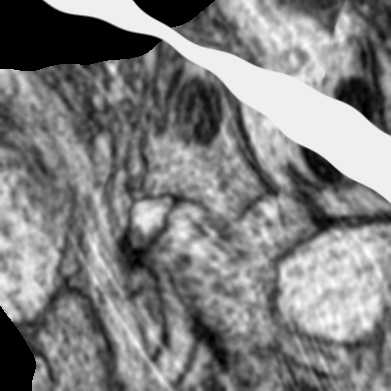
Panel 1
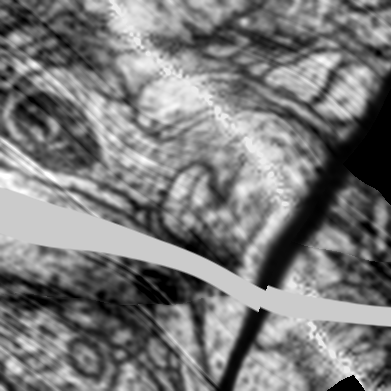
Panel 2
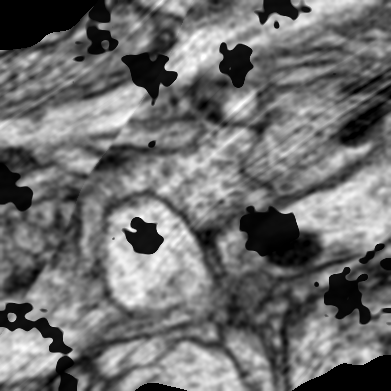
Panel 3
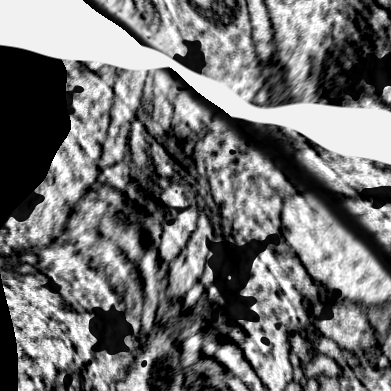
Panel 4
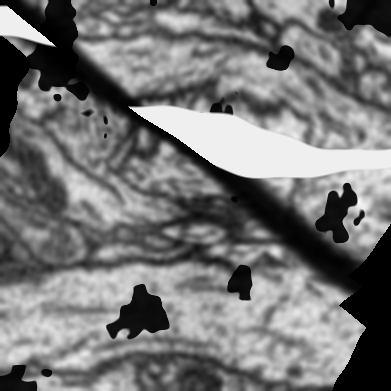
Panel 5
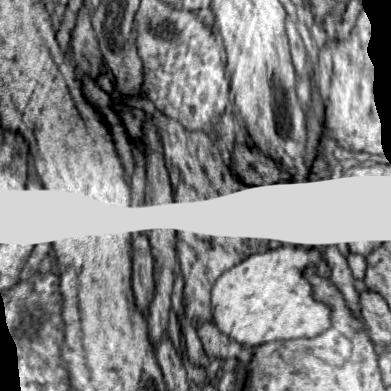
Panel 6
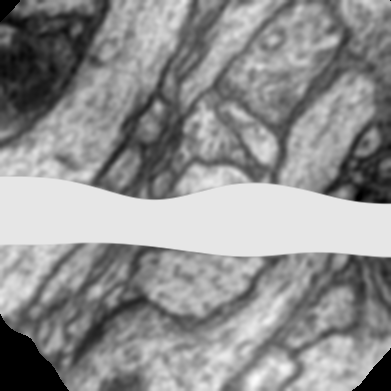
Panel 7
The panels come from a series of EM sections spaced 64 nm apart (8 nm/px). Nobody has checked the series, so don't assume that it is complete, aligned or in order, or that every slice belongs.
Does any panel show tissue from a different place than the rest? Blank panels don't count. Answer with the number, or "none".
none

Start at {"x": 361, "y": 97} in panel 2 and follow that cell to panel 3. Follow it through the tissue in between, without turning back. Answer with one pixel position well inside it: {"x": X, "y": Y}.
{"x": 79, "y": 161}

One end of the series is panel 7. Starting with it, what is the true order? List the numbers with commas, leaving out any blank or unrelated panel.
7, 5, 6, 3, 1, 4, 2

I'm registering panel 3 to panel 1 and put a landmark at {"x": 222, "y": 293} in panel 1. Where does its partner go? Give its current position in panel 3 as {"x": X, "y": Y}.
{"x": 163, "y": 166}

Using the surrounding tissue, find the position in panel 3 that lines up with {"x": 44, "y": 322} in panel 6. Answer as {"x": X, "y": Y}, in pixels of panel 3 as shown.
{"x": 90, "y": 65}

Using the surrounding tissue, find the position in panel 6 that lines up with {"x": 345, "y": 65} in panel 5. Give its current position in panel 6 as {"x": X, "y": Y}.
{"x": 389, "y": 338}

